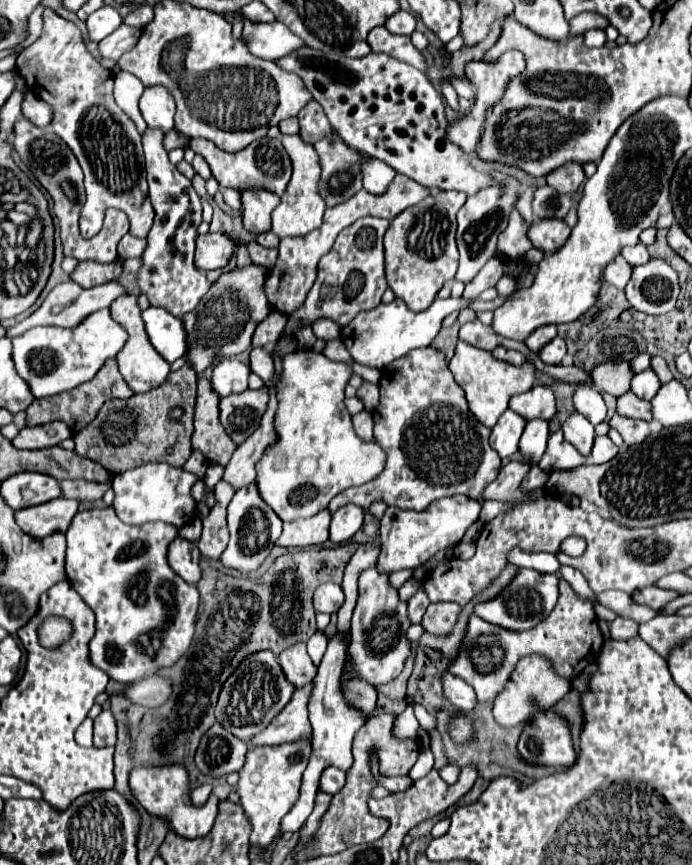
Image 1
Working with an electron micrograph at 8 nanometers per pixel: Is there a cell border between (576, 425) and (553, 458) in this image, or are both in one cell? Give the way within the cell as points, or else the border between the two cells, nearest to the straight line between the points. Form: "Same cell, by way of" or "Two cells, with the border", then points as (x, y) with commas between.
Two cells, with the border (562, 429), (562, 431), (564, 432), (565, 440), (567, 442), (570, 442), (579, 451), (579, 454), (581, 454), (581, 456), (584, 456), (587, 460)

